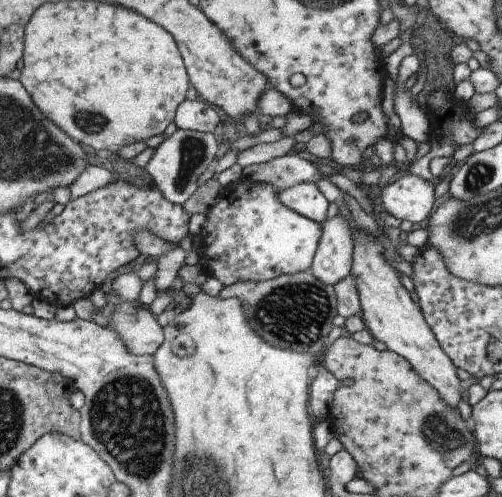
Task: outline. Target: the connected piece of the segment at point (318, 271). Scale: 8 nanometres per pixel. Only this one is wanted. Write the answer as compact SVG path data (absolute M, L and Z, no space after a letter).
M338 214L320 226L322 233L308 271L316 281L332 286L351 271L351 226Z

